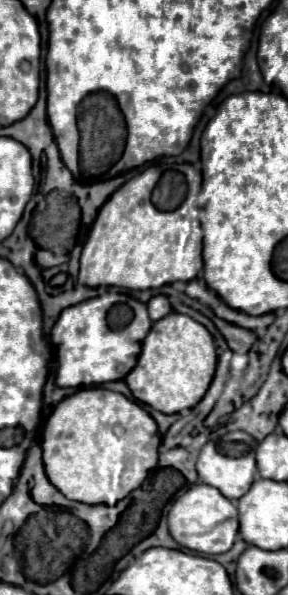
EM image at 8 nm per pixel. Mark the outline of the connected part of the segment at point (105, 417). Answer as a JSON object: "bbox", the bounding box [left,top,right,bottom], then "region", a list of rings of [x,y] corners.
{"bbox":[43,388,161,506],"region":[[[81,388],[63,398],[43,428],[43,464],[49,482],[69,500],[115,506],[157,466],[161,434],[157,422],[119,392]]]}

